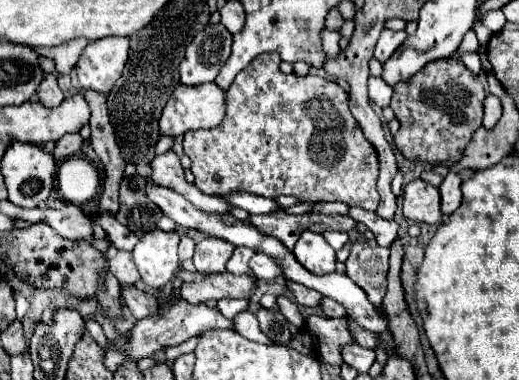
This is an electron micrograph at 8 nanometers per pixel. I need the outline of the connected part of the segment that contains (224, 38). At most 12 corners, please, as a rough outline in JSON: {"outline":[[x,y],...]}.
{"outline":[[206,25],[180,63],[184,85],[214,81],[232,33]]}

